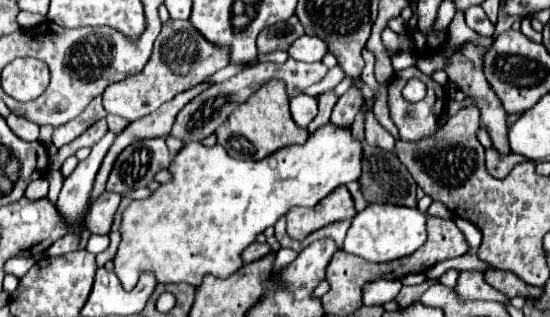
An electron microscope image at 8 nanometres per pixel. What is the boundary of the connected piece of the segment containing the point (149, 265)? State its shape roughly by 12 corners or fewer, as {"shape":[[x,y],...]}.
{"shape":[[350,127],[262,161],[188,143],[132,201],[114,271],[132,289],[228,277],[290,207],[362,175]]}

